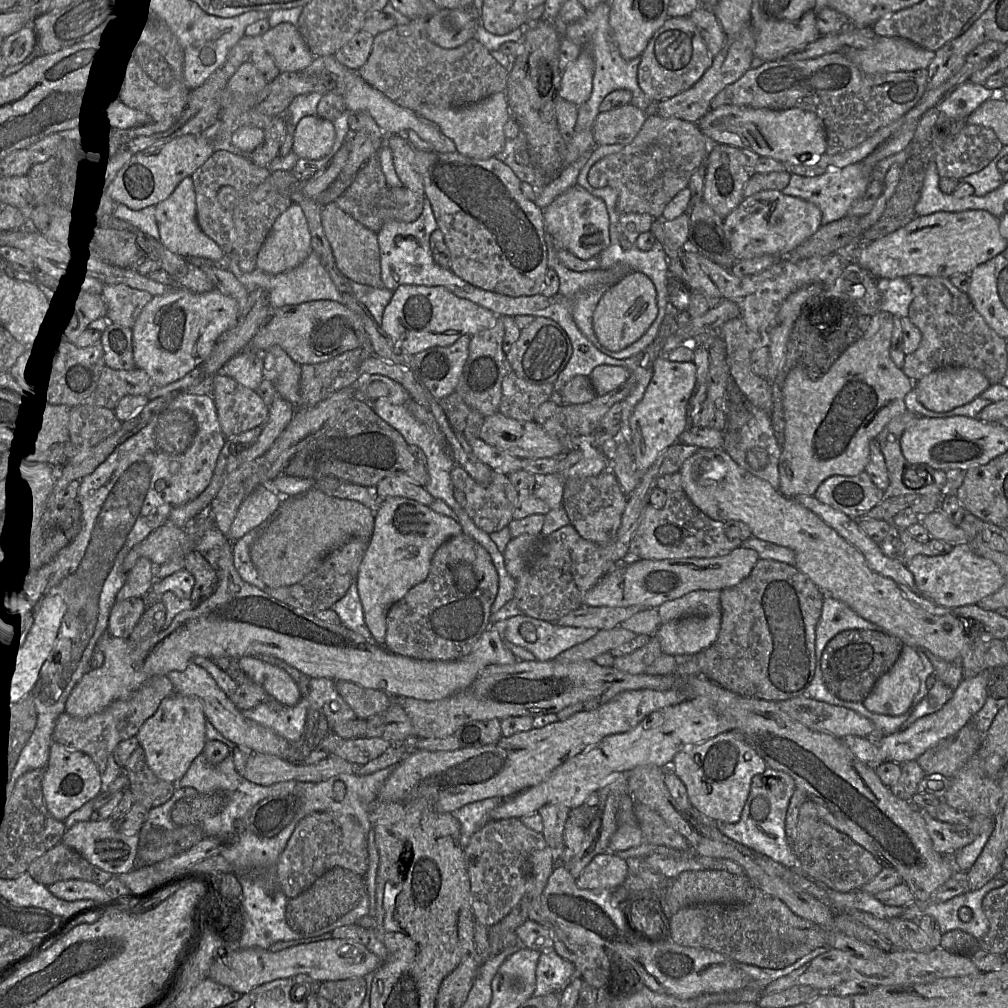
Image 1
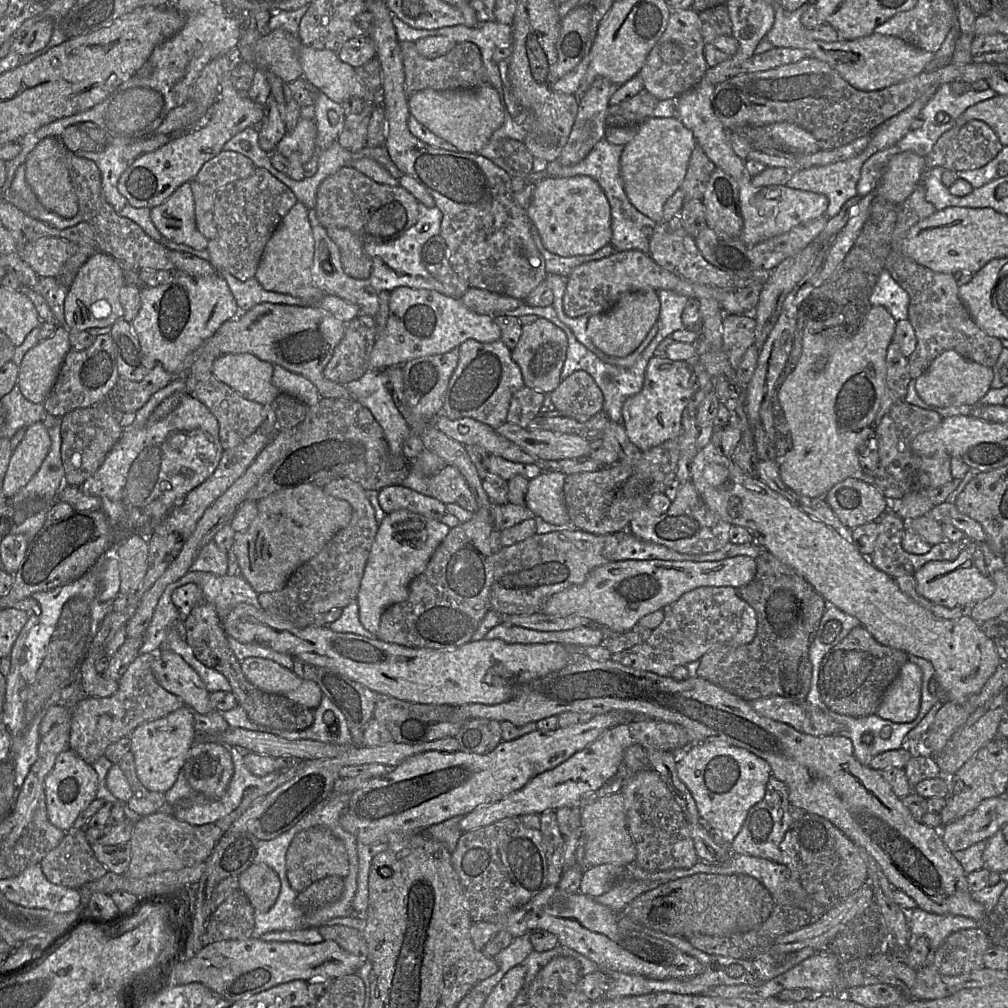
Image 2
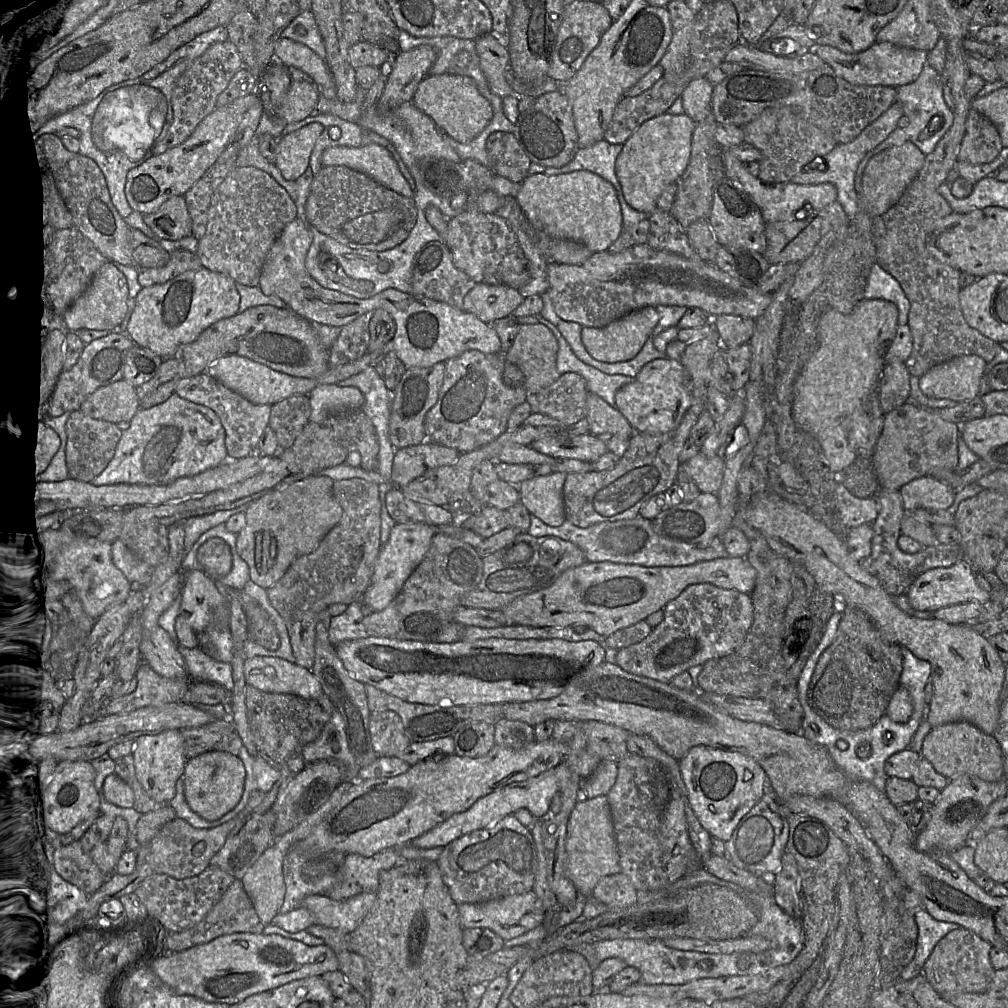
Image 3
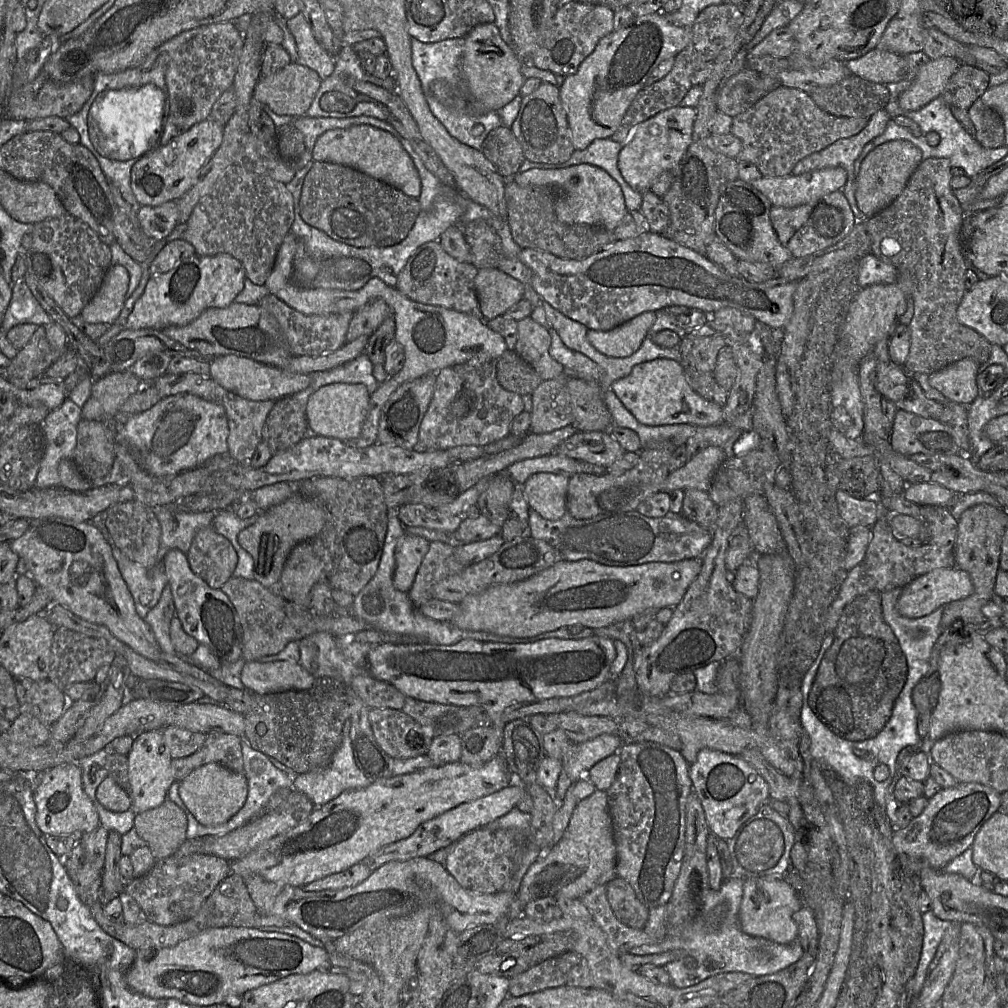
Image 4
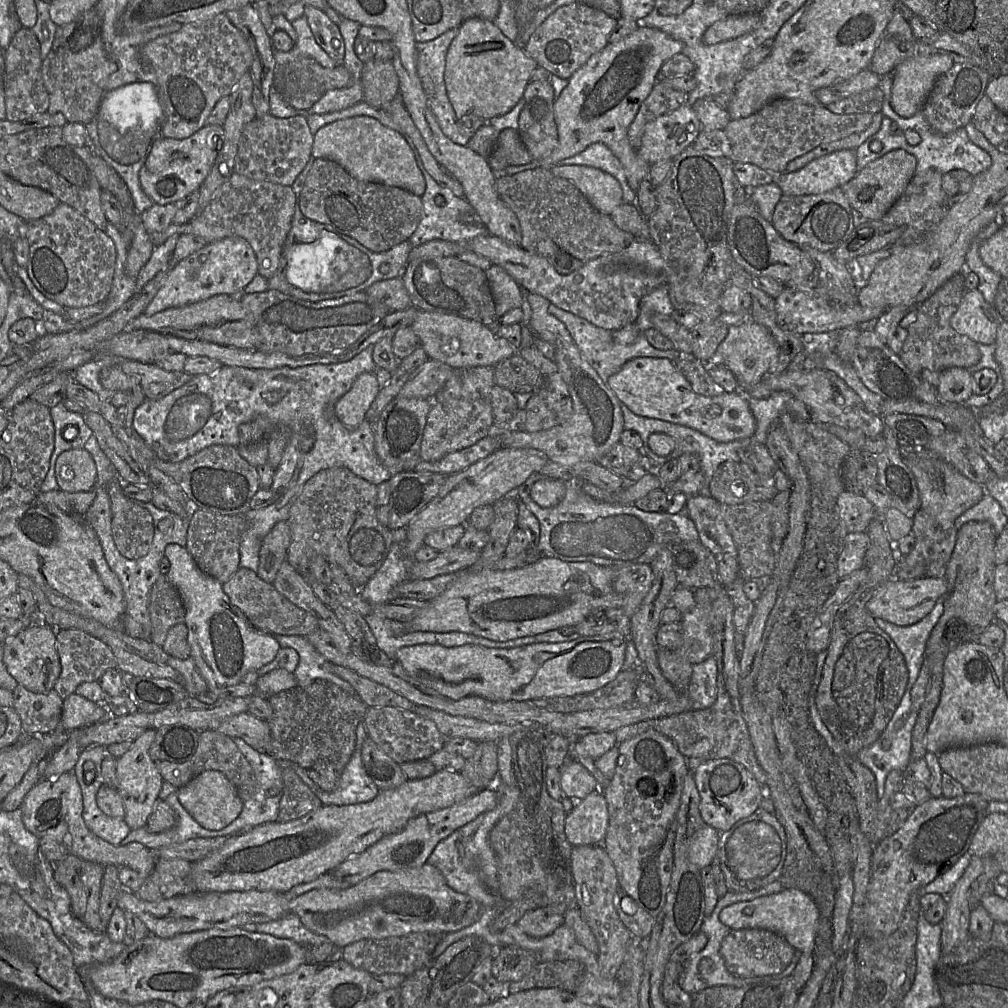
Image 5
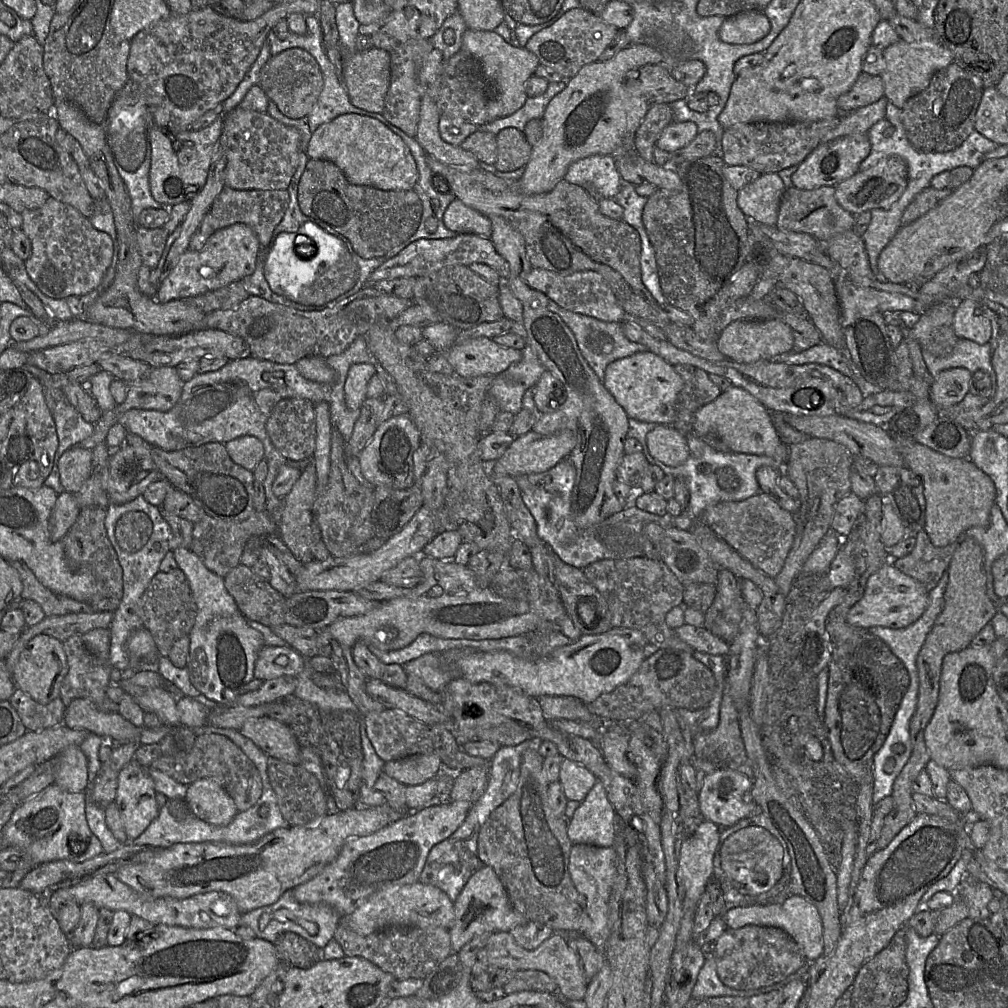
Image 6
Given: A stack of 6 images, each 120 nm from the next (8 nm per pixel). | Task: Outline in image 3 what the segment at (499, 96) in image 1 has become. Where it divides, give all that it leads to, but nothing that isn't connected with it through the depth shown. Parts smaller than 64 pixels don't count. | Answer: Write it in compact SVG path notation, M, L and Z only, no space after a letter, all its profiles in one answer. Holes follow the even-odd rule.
M427 75L419 82L412 102L446 135L464 144L475 139L493 117L490 102L479 92L475 80L468 76Z

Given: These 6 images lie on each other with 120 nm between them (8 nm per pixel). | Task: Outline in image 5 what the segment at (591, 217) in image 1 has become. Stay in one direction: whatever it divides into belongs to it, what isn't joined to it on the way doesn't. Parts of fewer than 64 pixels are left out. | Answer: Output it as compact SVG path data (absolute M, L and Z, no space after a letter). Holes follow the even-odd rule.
M556 165L549 169L560 178L571 181L599 212L610 215L623 203L620 183L610 174L583 165Z

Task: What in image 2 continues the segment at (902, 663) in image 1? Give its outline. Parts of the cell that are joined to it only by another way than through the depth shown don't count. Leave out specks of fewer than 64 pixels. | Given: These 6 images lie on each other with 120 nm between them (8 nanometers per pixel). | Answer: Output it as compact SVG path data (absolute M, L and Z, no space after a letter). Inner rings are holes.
M907 661L885 690L876 715L893 723L913 721L920 708L922 670Z

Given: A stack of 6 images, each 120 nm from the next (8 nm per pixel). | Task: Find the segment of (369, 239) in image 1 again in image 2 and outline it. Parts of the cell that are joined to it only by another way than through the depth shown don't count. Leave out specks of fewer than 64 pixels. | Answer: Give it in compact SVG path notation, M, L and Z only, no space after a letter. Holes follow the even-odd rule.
M326 227L326 231L340 250L344 272L355 279L367 279L372 271L372 260L364 250L365 242L345 228Z

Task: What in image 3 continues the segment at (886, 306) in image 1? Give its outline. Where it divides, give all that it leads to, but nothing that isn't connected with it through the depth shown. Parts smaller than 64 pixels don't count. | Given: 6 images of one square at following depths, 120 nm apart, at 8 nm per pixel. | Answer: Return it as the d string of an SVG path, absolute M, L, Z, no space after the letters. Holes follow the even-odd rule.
M877 263L871 267L864 298L883 299L894 303L898 308L898 325L907 324L910 303L899 283Z

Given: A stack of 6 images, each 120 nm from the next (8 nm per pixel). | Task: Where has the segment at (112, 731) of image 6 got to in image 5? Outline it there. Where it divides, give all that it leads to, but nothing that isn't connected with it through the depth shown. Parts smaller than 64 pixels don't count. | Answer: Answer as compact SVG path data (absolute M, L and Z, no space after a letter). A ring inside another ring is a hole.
M73 693L63 700L61 726L74 731L98 723L108 716L109 712L104 704Z

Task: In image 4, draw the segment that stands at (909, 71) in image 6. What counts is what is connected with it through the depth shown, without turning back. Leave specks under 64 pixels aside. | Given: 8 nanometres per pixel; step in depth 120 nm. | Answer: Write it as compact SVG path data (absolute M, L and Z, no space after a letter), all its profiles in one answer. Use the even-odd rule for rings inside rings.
M948 56L928 60L920 67L912 84L900 94L899 106L915 111L942 95L960 65L960 61Z

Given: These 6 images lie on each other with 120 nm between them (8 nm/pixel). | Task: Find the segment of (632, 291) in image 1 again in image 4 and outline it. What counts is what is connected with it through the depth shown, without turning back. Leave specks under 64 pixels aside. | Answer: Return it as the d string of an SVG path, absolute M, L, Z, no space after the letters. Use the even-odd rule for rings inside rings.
M644 312L608 331L588 329L587 339L600 353L624 358L635 353L656 319L656 312Z

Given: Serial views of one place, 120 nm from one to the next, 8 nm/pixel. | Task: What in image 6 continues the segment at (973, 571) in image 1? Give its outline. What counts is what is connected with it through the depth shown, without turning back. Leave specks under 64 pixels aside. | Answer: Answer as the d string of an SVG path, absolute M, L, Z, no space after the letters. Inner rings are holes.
M891 558L867 581L862 598L849 610L846 621L862 628L883 626L893 629L907 627L916 622L925 612L929 592L915 579L903 574L891 563Z

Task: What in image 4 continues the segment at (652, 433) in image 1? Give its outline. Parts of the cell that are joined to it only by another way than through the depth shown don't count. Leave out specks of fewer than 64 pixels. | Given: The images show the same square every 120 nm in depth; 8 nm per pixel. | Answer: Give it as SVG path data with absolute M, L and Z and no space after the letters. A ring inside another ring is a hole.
M660 358L637 364L628 376L614 381L610 389L638 422L647 426L690 424L707 427L723 422L723 406L698 395L686 380L683 364L675 360Z

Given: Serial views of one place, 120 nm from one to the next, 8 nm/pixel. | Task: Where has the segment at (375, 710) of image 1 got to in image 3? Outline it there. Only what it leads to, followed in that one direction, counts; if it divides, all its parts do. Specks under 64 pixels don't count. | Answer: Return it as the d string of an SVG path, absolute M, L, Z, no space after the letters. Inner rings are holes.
M328 609L324 610L319 616L316 625L315 659L311 670L321 683L323 693L330 698L336 710L342 714L347 723L349 747L356 759L357 765L366 767L379 758L371 742L369 724L372 712L368 705L366 684L354 678L338 657L336 645L329 638L331 619L332 616Z

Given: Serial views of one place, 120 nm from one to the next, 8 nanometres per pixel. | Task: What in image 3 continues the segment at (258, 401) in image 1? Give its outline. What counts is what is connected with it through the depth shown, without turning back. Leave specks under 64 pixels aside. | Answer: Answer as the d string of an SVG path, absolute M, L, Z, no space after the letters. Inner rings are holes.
M207 372L181 379L175 392L184 399L212 409L225 429L225 445L229 459L238 459L255 454L256 446L269 424L271 405L255 404L227 388Z

